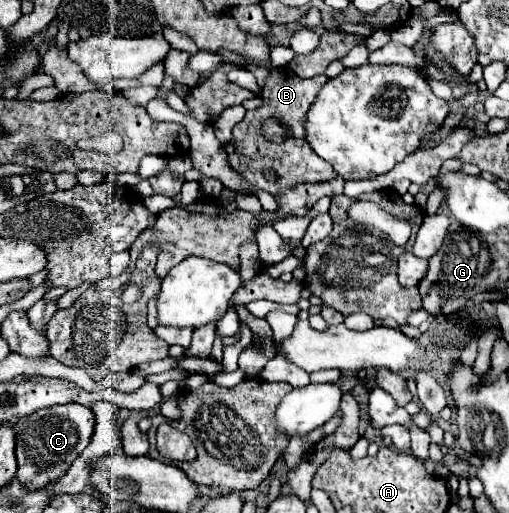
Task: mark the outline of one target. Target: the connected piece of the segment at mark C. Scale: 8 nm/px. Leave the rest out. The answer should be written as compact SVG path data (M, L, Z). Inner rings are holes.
M67 403L53 405L23 417L17 425L17 479L29 489L41 489L49 481L55 481L69 469L71 461L91 443L95 427L95 415L89 407ZM41 471L41 473L39 473Z

